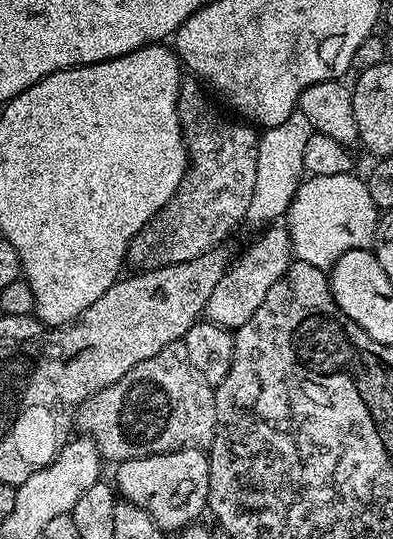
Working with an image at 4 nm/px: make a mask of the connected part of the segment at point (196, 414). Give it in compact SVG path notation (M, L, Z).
M185 343L169 344L152 358L132 366L120 382L112 382L104 390L90 396L78 407L76 428L98 446L103 461L117 466L126 460L135 460L145 456L155 456L165 452L175 452L181 448L205 449L214 439L216 430L216 402L214 388L204 382L193 366L188 362L188 350Z

